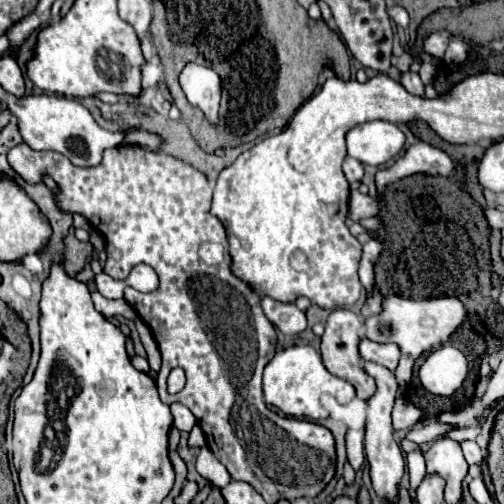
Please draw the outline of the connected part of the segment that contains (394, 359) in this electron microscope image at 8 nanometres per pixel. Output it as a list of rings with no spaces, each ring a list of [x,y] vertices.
[[[362,340],[360,342],[360,356],[364,360],[372,360],[388,370],[396,370],[398,360],[400,360],[400,350],[392,344],[372,344],[370,340]]]

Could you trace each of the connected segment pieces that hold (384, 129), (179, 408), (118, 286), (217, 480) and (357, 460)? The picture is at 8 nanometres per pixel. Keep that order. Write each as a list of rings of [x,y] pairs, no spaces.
[[[384,120],[360,124],[346,136],[348,156],[370,166],[380,166],[396,158],[402,152],[404,142],[404,132],[396,124]]]
[[[173,403],[170,409],[174,419],[173,425],[180,431],[190,432],[196,424],[196,418],[192,412],[180,403]]]
[[[98,274],[98,276],[96,276],[96,288],[98,288],[98,292],[100,292],[104,298],[116,300],[116,298],[122,298],[122,290],[126,288],[126,282],[112,280],[108,274]]]
[[[208,446],[200,448],[200,454],[198,454],[198,462],[196,462],[196,470],[212,484],[224,488],[228,482],[230,482],[230,474],[228,470],[224,468],[222,462],[216,460],[216,456],[210,452]]]
[[[350,430],[346,436],[348,446],[348,462],[354,470],[360,470],[364,464],[364,432],[362,430]]]

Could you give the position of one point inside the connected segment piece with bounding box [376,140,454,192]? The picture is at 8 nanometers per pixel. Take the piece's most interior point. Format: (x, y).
(420, 157)

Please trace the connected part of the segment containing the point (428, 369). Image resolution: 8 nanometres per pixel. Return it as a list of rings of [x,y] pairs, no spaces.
[[[446,344],[434,350],[419,369],[422,386],[436,396],[452,396],[468,376],[466,356]]]

